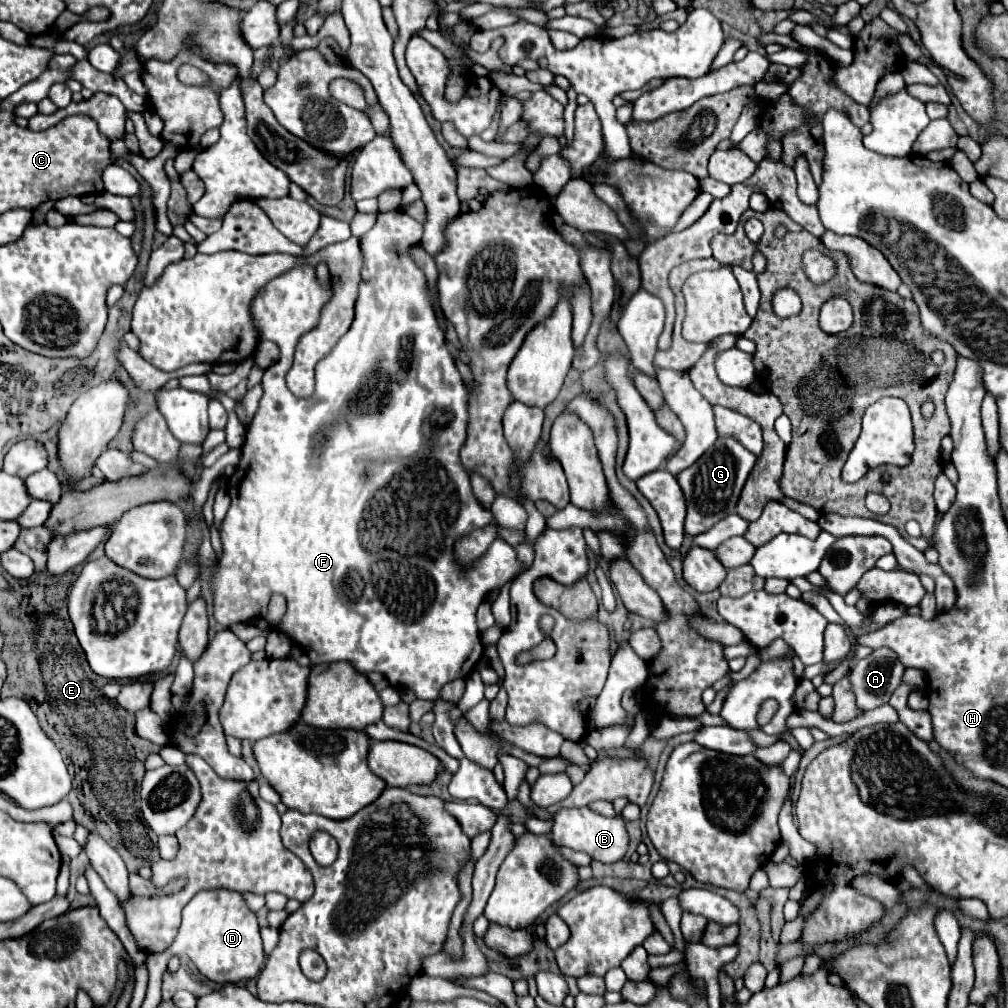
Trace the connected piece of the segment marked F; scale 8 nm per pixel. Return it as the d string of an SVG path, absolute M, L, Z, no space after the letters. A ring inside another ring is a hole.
M393 210L380 213L375 226L365 236L361 236L365 266L361 270L359 298L357 298L357 304L355 304L355 320L353 320L351 328L347 330L347 334L341 338L341 344L335 346L335 352L331 352L327 358L323 358L317 363L315 367L315 391L313 396L309 396L309 398L303 398L303 400L295 398L287 388L285 376L293 363L297 338L301 334L309 332L315 326L321 306L331 298L331 288L323 288L323 286L317 284L313 268L301 266L299 270L289 270L289 274L277 276L273 282L269 282L269 286L265 286L265 290L261 290L261 294L257 296L257 302L253 302L253 318L257 322L257 330L261 332L261 340L277 342L277 346L281 348L281 358L271 368L267 368L265 374L263 374L263 398L261 398L259 410L255 412L253 424L247 432L243 452L241 452L241 462L239 462L237 470L229 476L227 492L231 496L231 506L229 506L227 516L221 522L221 530L219 530L221 544L223 544L223 554L217 556L217 562L215 562L213 574L211 574L213 616L221 626L229 628L235 622L265 618L269 598L273 594L285 596L287 614L283 616L279 628L283 632L289 632L293 636L293 640L299 642L305 648L305 652L307 652L307 656L311 658L313 664L319 664L319 662L351 662L355 666L355 670L361 672L361 674L379 672L389 680L391 686L395 686L399 690L409 688L417 698L433 702L435 724L431 728L431 734L433 734L437 746L441 746L447 754L451 754L453 758L459 760L459 770L453 774L451 784L449 784L451 796L455 796L459 800L475 798L491 810L503 810L507 806L507 796L505 796L503 786L495 780L491 770L475 764L473 760L469 760L463 754L463 750L461 750L461 746L455 738L455 732L453 732L453 720L449 716L449 712L455 708L455 704L447 702L447 700L441 700L439 692L447 682L451 682L455 678L467 678L469 670L473 670L477 660L480 660L483 656L484 646L479 632L477 632L476 612L491 590L501 588L507 580L511 580L521 570L521 566L517 562L517 556L515 556L515 550L511 546L521 542L523 536L499 528L501 538L497 538L491 544L491 548L481 558L477 558L475 564L467 570L453 558L455 556L453 550L455 550L457 540L469 536L477 528L483 528L487 524L495 524L495 518L489 510L481 508L481 504L475 500L475 496L471 492L471 484L469 484L469 474L465 472L465 468L459 462L459 448L465 440L465 426L467 426L467 410L465 410L467 390L463 386L463 378L461 378L459 370L455 368L455 362L453 362L451 354L447 352L447 348L443 344L443 332L441 332L441 328L435 320L435 314L433 314L433 308L431 308L431 302L429 302L429 294L427 294L427 278L411 256L411 248L420 242L422 235L423 225L421 223L407 213L401 212L401 210ZM383 374L385 374L385 390L383 393L387 396L387 400L383 404L379 404L377 410L363 412L361 408L357 408L361 392L365 392L365 390L373 392L379 384L383 384L383 382L377 382L383 381Z

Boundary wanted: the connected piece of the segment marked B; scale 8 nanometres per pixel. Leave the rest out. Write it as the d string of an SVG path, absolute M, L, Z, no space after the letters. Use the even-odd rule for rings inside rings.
M618 798L613 802L616 812L615 818L605 818L601 814L591 812L589 808L581 808L581 810L559 810L553 818L553 830L551 830L551 838L555 840L555 844L561 846L569 846L573 850L581 850L585 854L589 854L593 860L599 860L603 864L613 864L623 860L623 856L627 854L629 848L629 834L625 828L625 822L621 818L621 810L628 803L625 798Z

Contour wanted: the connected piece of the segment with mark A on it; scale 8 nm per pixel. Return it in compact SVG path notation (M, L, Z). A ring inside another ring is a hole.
M873 650L871 656L857 660L851 670L853 690L857 694L857 706L863 710L887 704L891 694L903 682L903 664L897 662L893 650Z

